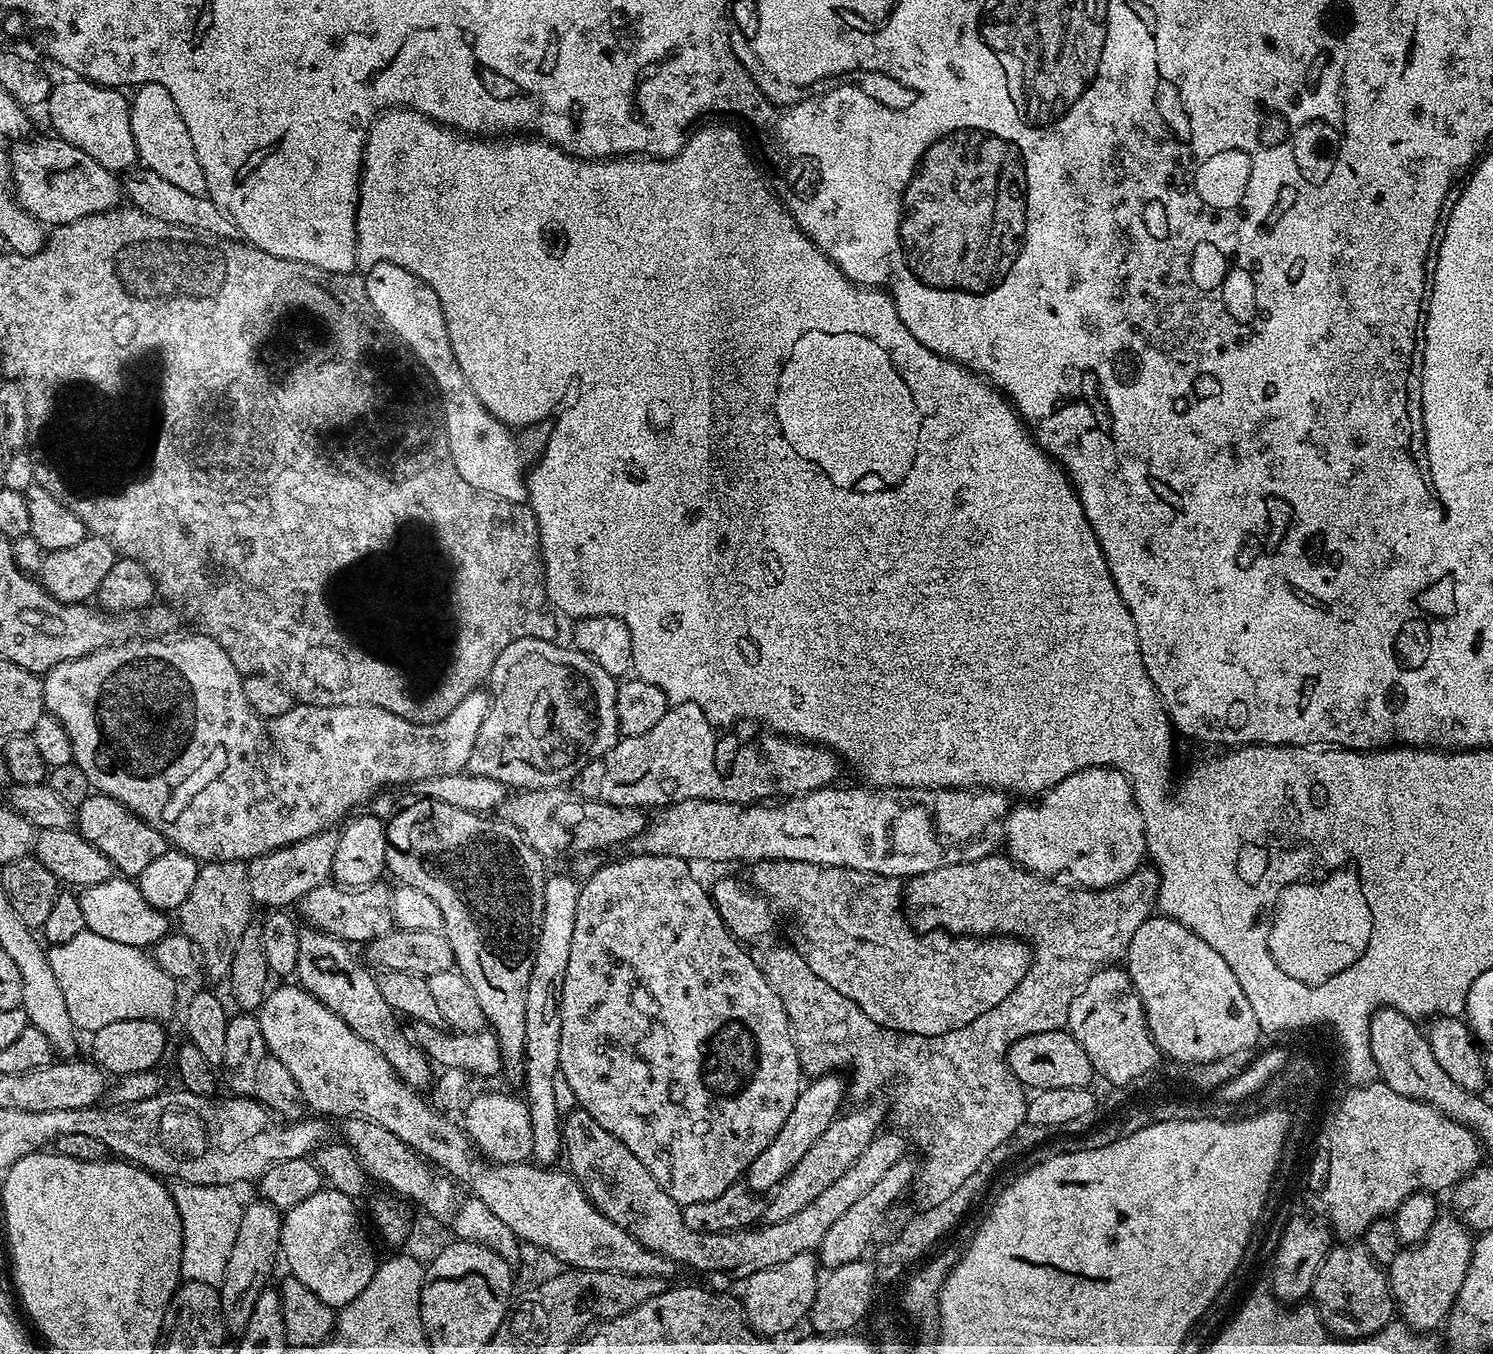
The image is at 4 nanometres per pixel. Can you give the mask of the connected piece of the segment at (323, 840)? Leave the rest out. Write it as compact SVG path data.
M329 830L302 838L302 842L294 842L289 848L279 848L247 861L253 901L259 907L261 904L264 910L284 910L299 905L300 899L310 894L314 886L329 883L334 866L334 850L338 850L339 841L339 835Z

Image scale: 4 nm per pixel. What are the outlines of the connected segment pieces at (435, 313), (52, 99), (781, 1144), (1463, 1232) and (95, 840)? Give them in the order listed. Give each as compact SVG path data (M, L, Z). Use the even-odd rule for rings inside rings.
M390 262L376 263L367 269L364 277L372 308L379 313L381 320L387 322L388 328L411 349L412 355L419 358L420 364L436 384L437 395L443 392L469 392L469 384L454 358L442 304L433 288L405 267Z
M68 78L72 80L64 80L53 83L52 92L48 95L48 103L46 105L46 111L48 111L48 120L52 123L52 128L59 139L70 142L70 146L78 146L78 150L82 150L86 154L90 154L90 158L99 160L102 166L106 166L108 172L115 172L117 174L123 174L128 171L129 168L133 167L137 163L138 157L136 155L136 143L134 142L134 134L130 130L130 100L121 89L118 88L105 88L103 84L93 84L92 81L83 78Z
M829 1074L823 1078L812 1078L801 1087L798 1098L793 1103L793 1109L790 1110L790 1114L787 1114L786 1120L782 1122L782 1130L777 1132L766 1150L762 1151L762 1154L758 1154L754 1158L754 1162L750 1162L746 1173L746 1187L749 1192L768 1194L775 1190L784 1181L786 1174L790 1174L790 1170L794 1170L794 1166L798 1166L798 1162L806 1155L806 1150L810 1150L810 1146L814 1146L814 1142L818 1142L818 1137L826 1131L826 1126L830 1126L830 1122L834 1122L837 1116L841 1115L842 1107L840 1108L840 1103L843 1102L844 1096L840 1093L838 1077L839 1075Z
M1441 1215L1436 1219L1420 1244L1400 1250L1386 1268L1388 1288L1392 1291L1399 1319L1412 1331L1421 1334L1435 1333L1435 1328L1437 1331L1447 1321L1472 1257L1474 1240L1469 1229L1451 1215L1448 1216Z
M88 796L86 802L75 809L74 824L80 836L86 838L86 842L98 846L98 850L110 858L115 871L125 878L139 878L142 870L146 870L154 858L162 858L162 854L170 850L167 838L153 824L136 816L126 806L122 806L122 802L109 796Z

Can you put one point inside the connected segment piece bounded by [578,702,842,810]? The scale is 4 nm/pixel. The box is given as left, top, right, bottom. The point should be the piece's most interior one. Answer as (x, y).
(681, 758)

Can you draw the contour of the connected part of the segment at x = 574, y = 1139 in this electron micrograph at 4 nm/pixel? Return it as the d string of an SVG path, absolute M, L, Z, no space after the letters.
M577 1106L563 1117L562 1131L564 1133L562 1152L566 1160L568 1156L567 1171L580 1181L588 1201L602 1215L610 1218L610 1222L622 1226L622 1230L629 1232L646 1250L665 1256L673 1265L685 1264L696 1272L725 1272L726 1275L733 1276L737 1282L743 1282L749 1276L758 1274L758 1270L770 1270L770 1266L790 1262L790 1258L798 1258L798 1254L815 1253L820 1247L822 1238L826 1238L826 1230L830 1230L830 1226L834 1226L834 1222L842 1218L842 1214L846 1214L846 1210L850 1210L854 1202L859 1202L882 1179L882 1174L886 1174L886 1170L894 1166L894 1162L903 1160L906 1156L905 1137L896 1130L881 1131L872 1139L870 1146L866 1146L866 1151L858 1158L858 1162L854 1162L854 1166L850 1166L850 1170L846 1170L846 1174L838 1178L838 1182L833 1182L827 1190L822 1190L822 1194L818 1194L818 1198L814 1198L810 1206L798 1210L798 1214L786 1218L786 1222L761 1223L759 1226L749 1226L739 1232L699 1232L686 1226L681 1205L676 1204L674 1198L670 1198L670 1194L662 1190L646 1166L618 1138L602 1130L602 1126L598 1126L598 1122L594 1122L594 1118L590 1118L590 1114L583 1108Z

